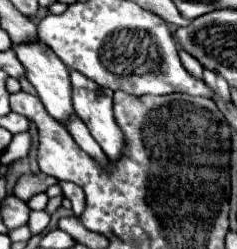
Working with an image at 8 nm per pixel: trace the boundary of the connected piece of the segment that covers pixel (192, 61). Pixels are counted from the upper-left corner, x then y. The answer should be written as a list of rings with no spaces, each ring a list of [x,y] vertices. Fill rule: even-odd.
[[[179,49],[179,59],[181,59],[183,67],[189,71],[189,75],[193,75],[193,77],[197,77],[197,79],[203,77],[203,67],[201,67],[201,63],[199,63],[195,57],[191,57],[189,53],[185,53],[183,49]]]

